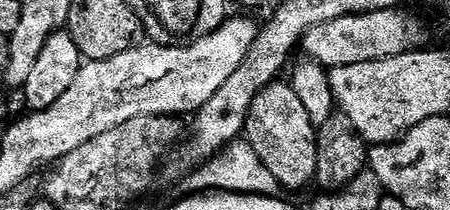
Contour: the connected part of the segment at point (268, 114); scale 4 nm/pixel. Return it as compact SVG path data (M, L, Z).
M289 83L269 84L252 102L246 115L244 138L260 154L260 162L272 170L272 178L283 189L302 188L314 180L318 169L318 132L308 118L308 110L296 98L296 90Z

